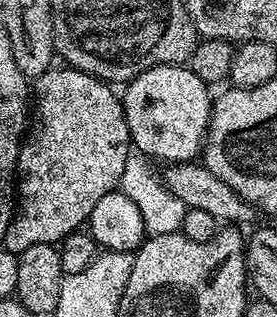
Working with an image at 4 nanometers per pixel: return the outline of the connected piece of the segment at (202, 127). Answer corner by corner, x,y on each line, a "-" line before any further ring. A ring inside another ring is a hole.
187,65
155,66
127,83
122,90
124,115
131,145
149,159
158,158
163,164
191,162
201,153
208,121
212,115
213,95
208,95
209,83
201,80

